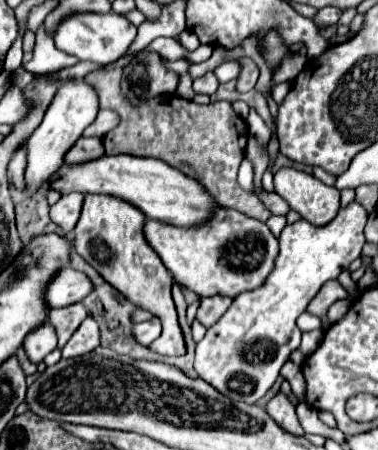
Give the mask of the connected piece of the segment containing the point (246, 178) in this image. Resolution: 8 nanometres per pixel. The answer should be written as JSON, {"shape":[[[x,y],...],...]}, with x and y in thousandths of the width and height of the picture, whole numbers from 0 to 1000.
{"shape":[[[653,349],[643,353],[643,362],[632,371],[632,411],[643,420],[669,424],[669,362]]]}

